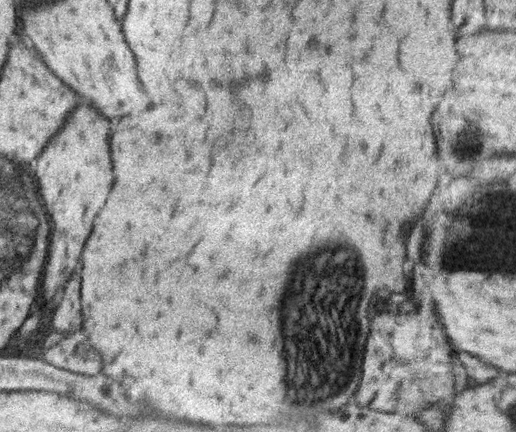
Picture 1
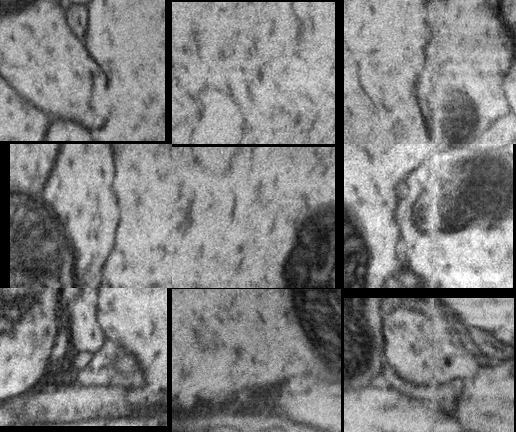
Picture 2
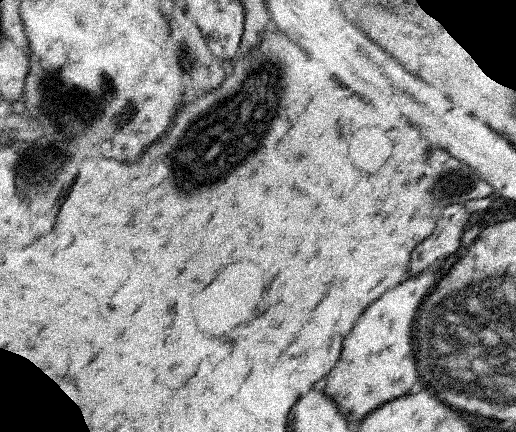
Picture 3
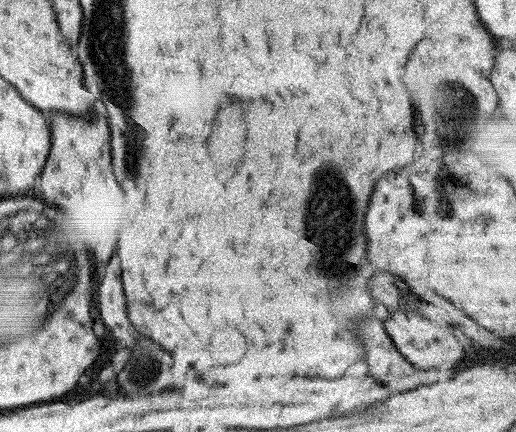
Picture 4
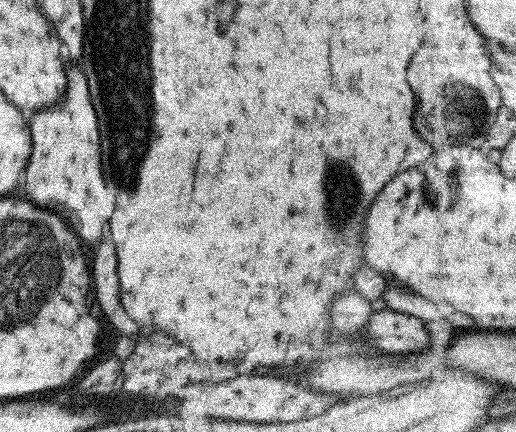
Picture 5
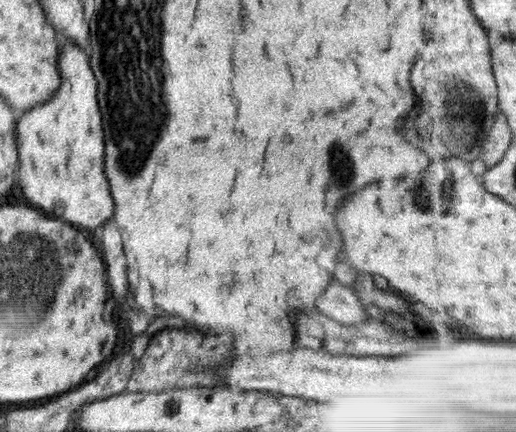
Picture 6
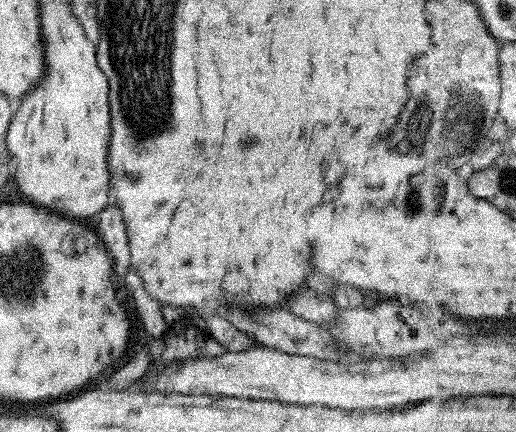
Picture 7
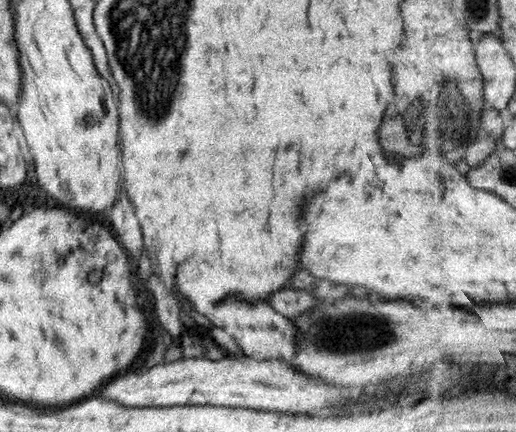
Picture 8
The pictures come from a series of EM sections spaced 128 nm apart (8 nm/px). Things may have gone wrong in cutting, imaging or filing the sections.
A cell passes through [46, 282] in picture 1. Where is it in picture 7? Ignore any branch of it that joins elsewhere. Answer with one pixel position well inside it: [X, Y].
[58, 127]

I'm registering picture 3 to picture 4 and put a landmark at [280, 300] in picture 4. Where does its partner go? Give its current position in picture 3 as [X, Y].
[294, 145]

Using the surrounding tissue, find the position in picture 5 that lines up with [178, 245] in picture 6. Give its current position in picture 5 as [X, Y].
[181, 253]

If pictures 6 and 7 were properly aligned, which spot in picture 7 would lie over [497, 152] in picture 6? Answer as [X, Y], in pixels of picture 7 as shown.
[492, 155]

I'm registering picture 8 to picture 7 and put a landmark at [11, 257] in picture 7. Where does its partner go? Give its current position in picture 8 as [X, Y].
[21, 258]

